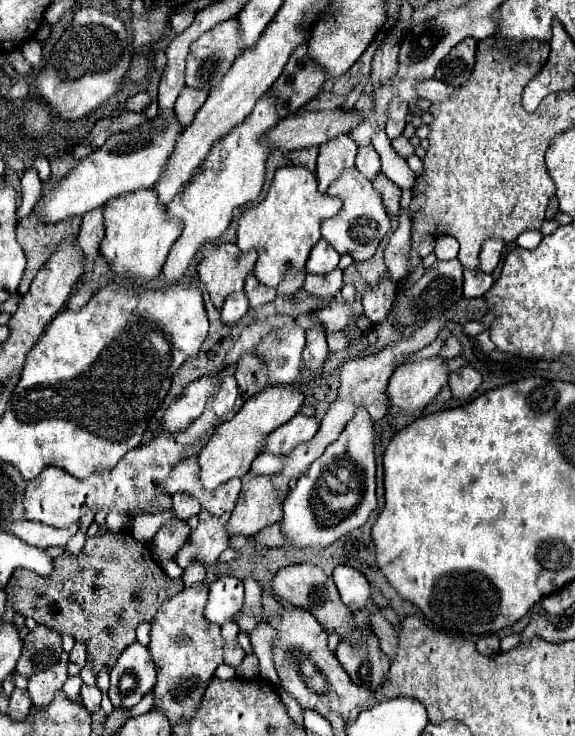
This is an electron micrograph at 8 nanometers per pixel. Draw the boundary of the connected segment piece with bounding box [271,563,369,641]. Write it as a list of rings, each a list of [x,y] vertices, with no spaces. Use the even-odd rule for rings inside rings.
[[[299,563],[299,565],[283,567],[283,569],[279,569],[277,575],[273,577],[271,585],[273,585],[273,593],[275,593],[279,599],[285,599],[285,601],[289,601],[289,603],[295,605],[295,607],[301,607],[301,609],[311,611],[311,613],[317,617],[317,621],[325,627],[327,633],[329,633],[331,629],[335,629],[341,639],[357,641],[357,639],[361,637],[361,631],[367,631],[367,629],[369,629],[369,625],[367,625],[367,627],[359,627],[359,625],[353,623],[353,619],[351,619],[353,613],[341,603],[333,579],[327,577],[327,575],[325,575],[319,567],[315,567],[315,565]]]

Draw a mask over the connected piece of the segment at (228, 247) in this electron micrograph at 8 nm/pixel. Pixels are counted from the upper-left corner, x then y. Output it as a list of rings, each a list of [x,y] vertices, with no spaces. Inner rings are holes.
[[[223,243],[213,253],[203,257],[197,265],[199,281],[211,295],[211,301],[221,309],[225,297],[235,291],[243,291],[245,277],[253,271],[257,261],[255,251],[239,251],[235,243]]]

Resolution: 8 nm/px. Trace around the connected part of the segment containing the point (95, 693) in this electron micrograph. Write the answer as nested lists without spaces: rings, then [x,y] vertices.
[[[83,685],[81,687],[81,701],[83,701],[83,705],[93,713],[93,711],[97,711],[99,709],[99,705],[101,705],[101,689],[99,687],[89,687],[89,685]]]

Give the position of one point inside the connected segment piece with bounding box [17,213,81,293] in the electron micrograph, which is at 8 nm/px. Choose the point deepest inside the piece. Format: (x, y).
(38, 241)

